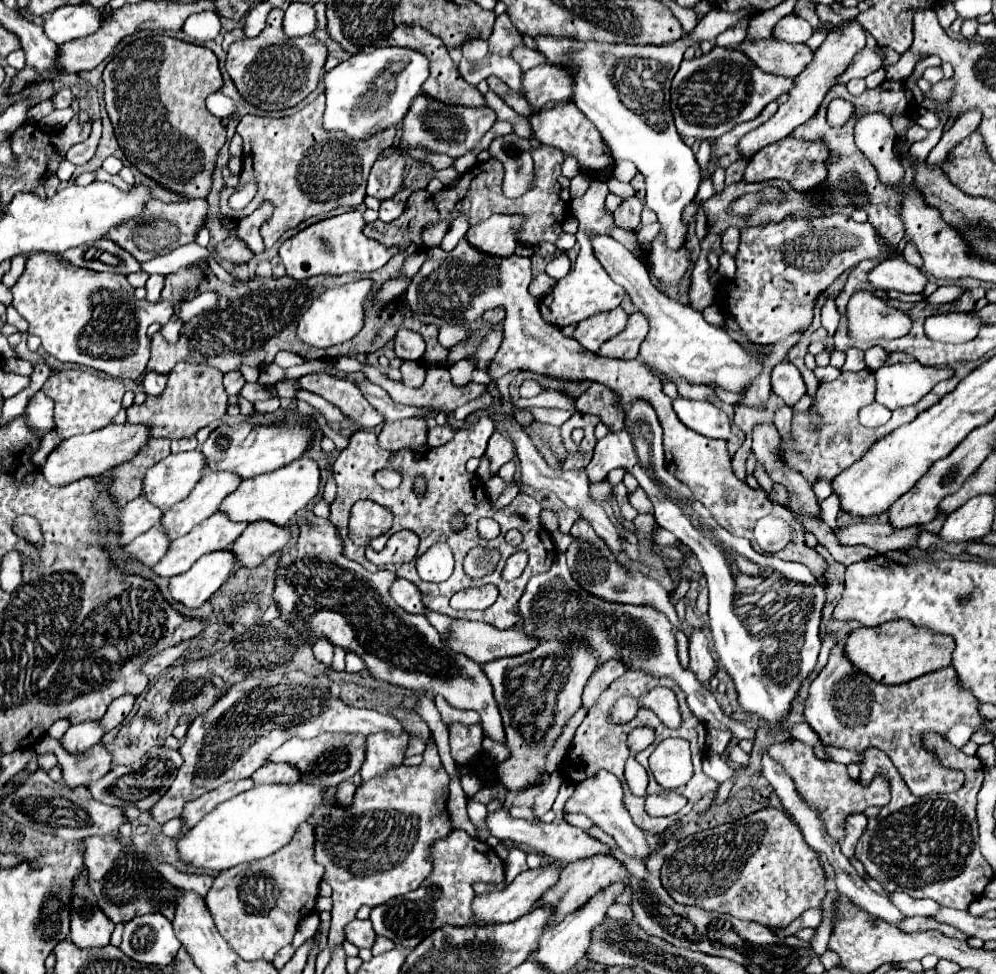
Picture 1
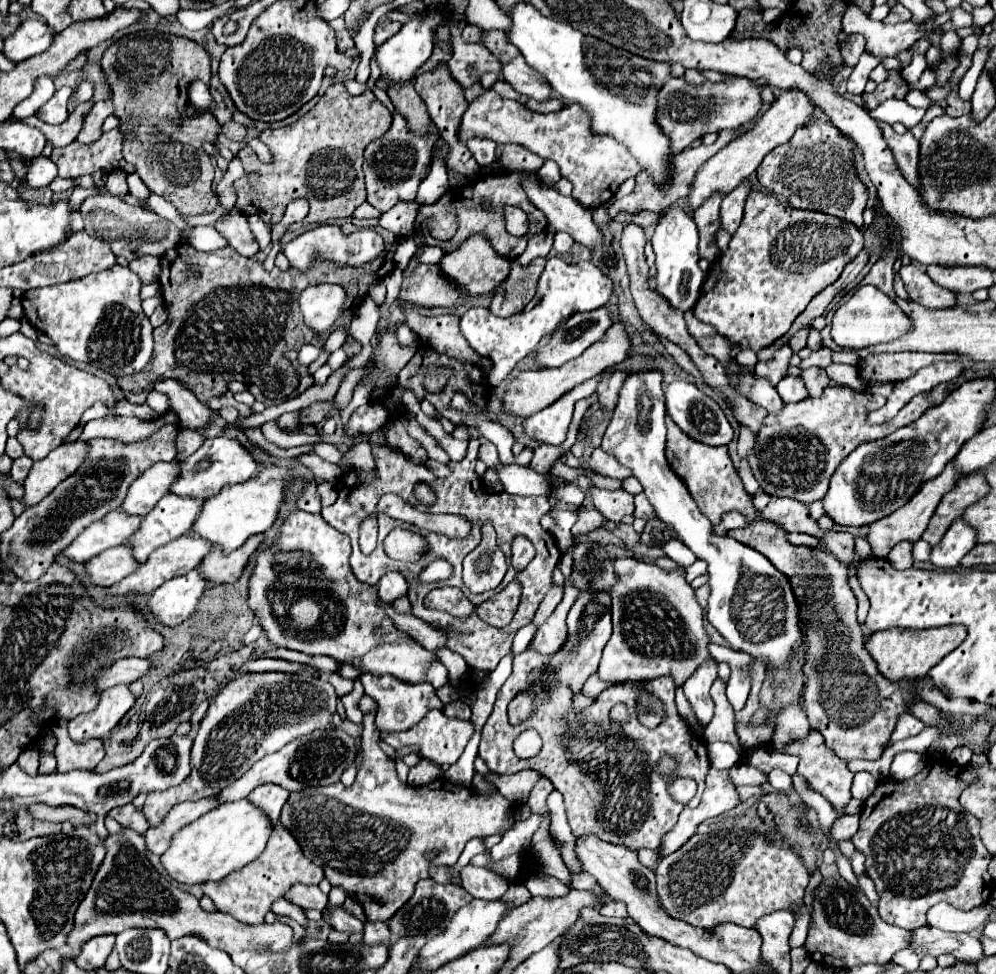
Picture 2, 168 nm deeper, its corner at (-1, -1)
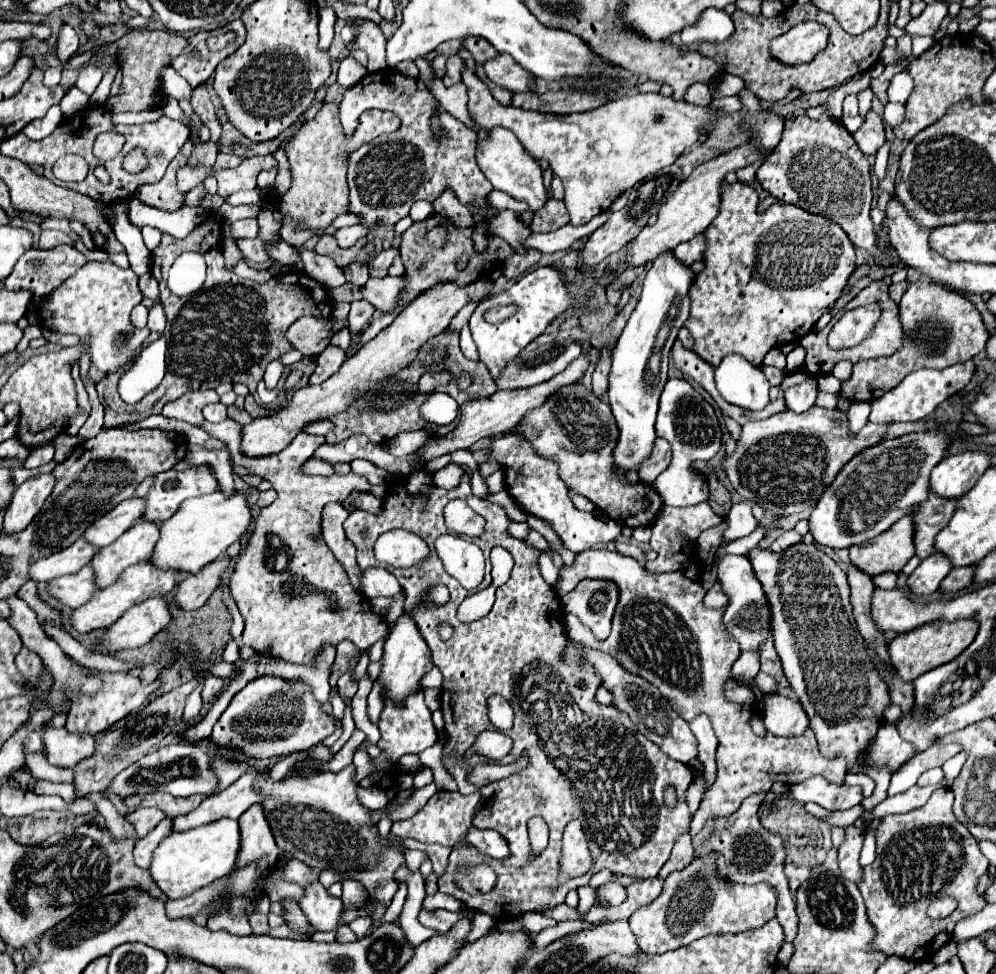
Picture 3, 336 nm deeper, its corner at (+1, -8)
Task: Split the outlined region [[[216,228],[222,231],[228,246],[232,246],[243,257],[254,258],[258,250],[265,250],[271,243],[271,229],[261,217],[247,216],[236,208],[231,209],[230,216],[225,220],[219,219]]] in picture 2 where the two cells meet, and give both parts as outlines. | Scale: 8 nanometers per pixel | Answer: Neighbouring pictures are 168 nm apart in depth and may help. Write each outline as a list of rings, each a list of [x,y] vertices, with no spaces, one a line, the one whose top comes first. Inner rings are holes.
[[[231,209],[229,217],[216,222],[216,228],[222,231],[224,239],[228,241],[228,246],[232,246],[243,257],[254,258],[260,250],[253,233],[250,232],[247,215],[239,209]]]
[[[255,215],[247,216],[247,223],[250,227],[250,232],[253,233],[255,241],[260,249],[268,247],[271,243],[271,229],[262,221],[261,217]]]

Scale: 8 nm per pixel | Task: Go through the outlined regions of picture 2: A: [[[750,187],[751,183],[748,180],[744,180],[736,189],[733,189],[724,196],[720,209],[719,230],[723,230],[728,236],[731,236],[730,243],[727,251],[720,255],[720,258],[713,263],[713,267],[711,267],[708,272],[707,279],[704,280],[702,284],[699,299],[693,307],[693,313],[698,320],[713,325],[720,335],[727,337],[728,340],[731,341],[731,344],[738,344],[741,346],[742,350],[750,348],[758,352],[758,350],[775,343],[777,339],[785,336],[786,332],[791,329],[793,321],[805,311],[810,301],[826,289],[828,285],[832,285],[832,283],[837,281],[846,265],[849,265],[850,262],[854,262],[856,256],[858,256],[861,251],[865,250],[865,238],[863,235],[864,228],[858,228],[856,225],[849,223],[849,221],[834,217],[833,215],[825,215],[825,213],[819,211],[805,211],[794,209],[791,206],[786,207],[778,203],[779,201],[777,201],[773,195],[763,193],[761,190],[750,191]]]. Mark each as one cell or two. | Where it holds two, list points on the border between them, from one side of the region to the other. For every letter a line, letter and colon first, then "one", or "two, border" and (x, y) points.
A: two, border (749, 190), (744, 201), (741, 221), (733, 236)

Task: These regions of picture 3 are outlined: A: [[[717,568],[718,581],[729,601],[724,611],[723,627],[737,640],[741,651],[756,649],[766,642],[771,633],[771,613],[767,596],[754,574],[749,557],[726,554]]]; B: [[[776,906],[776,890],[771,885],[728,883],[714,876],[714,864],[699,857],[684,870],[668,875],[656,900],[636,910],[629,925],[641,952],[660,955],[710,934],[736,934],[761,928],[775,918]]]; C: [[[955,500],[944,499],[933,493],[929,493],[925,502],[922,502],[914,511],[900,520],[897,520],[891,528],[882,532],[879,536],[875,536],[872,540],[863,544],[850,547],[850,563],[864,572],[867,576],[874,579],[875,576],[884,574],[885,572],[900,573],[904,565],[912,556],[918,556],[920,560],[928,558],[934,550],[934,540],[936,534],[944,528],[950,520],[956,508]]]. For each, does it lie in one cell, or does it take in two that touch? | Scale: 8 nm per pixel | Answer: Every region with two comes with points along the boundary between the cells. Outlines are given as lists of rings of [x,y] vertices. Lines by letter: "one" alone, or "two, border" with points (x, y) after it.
A: one
B: one
C: two, border (912, 514), (912, 526), (914, 528), (913, 548), (915, 554)

